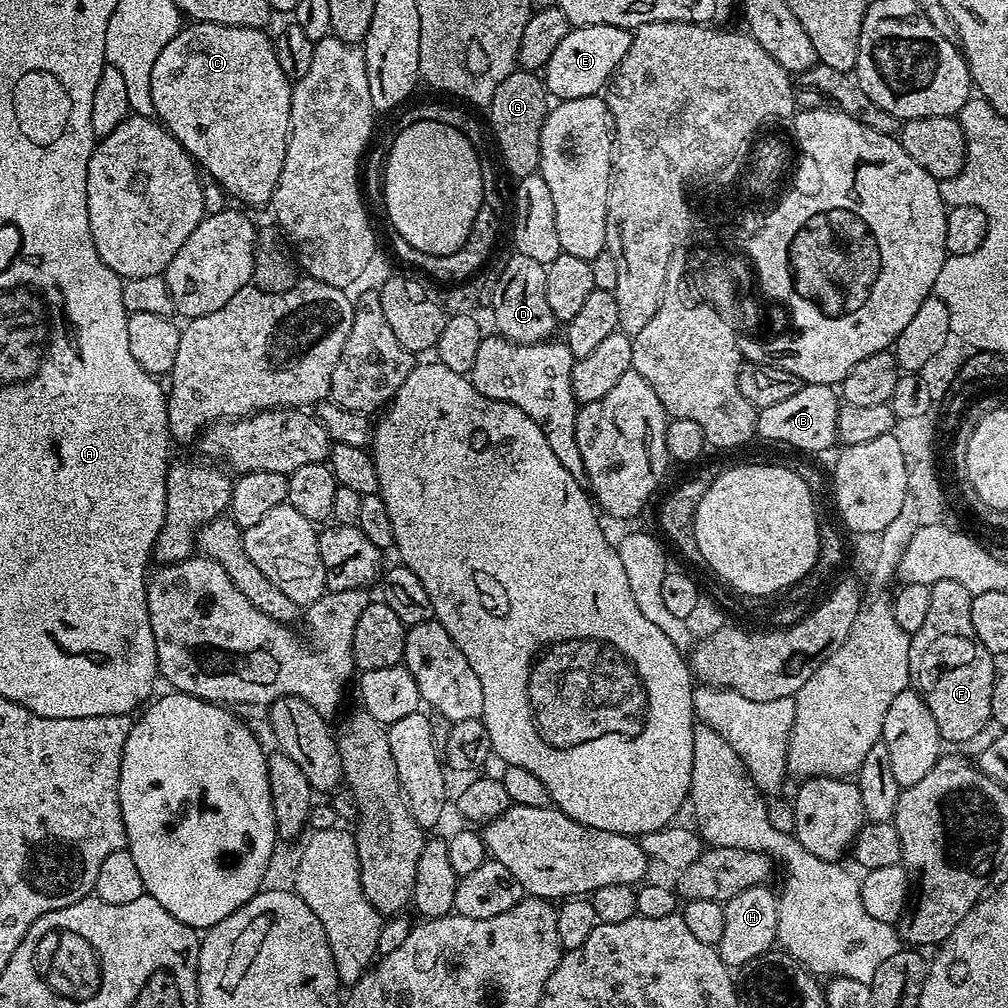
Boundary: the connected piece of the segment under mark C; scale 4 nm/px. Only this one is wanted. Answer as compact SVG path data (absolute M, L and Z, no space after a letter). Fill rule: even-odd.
M192 22L181 27L178 35L170 38L170 42L166 42L162 54L158 54L158 62L154 62L154 71L150 74L150 98L154 102L154 110L160 123L176 137L177 142L192 155L193 160L205 173L208 171L230 195L237 196L238 199L245 200L248 204L267 205L278 186L278 174L282 174L282 162L286 158L286 146L288 145L293 87L293 81L288 80L286 74L282 74L282 66L278 66L278 58L274 54L272 41L267 31L258 28L226 26L225 24Z

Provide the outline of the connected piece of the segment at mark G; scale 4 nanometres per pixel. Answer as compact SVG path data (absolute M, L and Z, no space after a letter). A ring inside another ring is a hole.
M517 70L498 82L498 90L494 90L494 98L486 106L488 120L492 123L492 136L500 147L499 159L502 161L503 171L505 168L512 178L537 175L542 126L550 111L548 100L550 101L550 93L537 73Z

